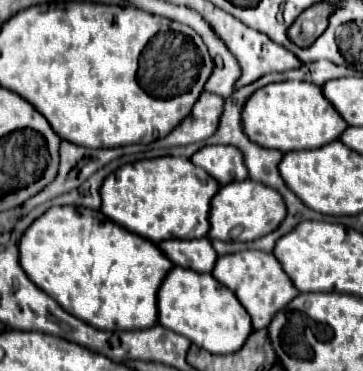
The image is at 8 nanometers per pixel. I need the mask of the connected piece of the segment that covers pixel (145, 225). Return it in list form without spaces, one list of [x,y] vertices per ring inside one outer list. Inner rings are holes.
[[[164,156],[138,160],[122,166],[104,180],[100,210],[112,222],[152,242],[164,242],[166,238],[204,238],[210,228],[210,200],[218,190],[220,184],[188,158]]]

